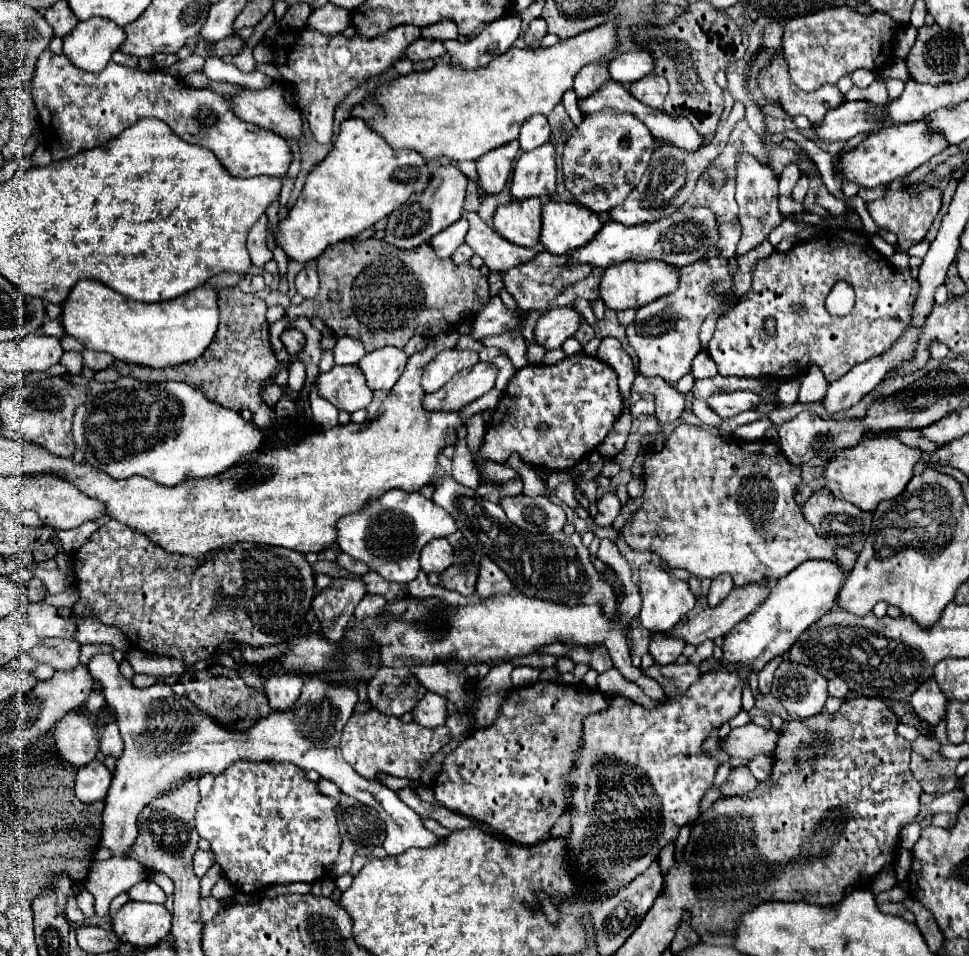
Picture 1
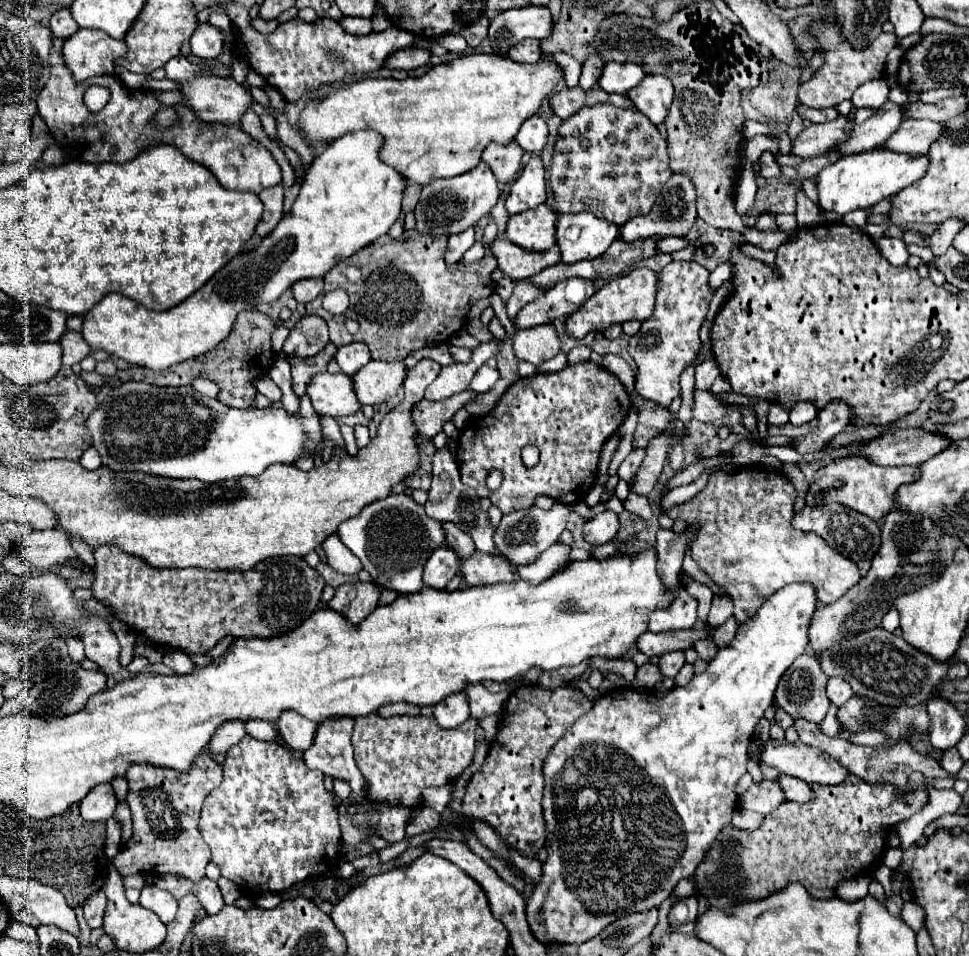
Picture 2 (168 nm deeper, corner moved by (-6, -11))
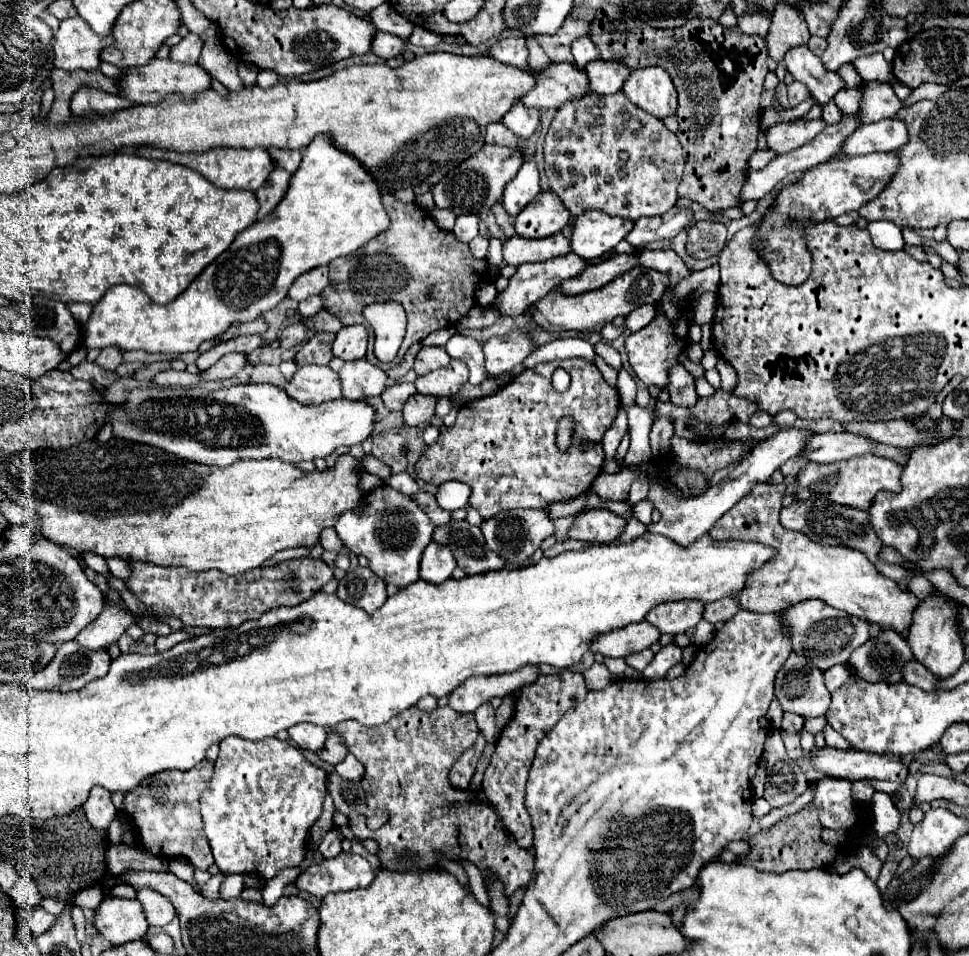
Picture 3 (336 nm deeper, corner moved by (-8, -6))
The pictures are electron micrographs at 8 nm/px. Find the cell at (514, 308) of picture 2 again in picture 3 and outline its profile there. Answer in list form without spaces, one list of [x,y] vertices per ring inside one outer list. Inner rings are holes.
[[[452,359],[448,367],[430,371],[422,377],[416,377],[414,385],[418,393],[422,395],[434,395],[434,397],[452,397],[460,391],[460,387],[468,381],[468,367],[462,361]]]

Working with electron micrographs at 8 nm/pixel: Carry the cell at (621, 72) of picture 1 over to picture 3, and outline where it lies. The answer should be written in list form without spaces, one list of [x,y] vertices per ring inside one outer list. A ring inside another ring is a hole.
[[[590,61],[584,67],[586,75],[588,75],[588,83],[590,83],[590,91],[598,93],[598,95],[608,95],[608,93],[616,93],[622,89],[624,81],[628,79],[628,75],[632,73],[628,67],[624,67],[622,63],[616,61]]]

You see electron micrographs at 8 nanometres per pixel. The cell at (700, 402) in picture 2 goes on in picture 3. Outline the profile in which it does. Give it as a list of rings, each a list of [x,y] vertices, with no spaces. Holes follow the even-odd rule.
[[[680,363],[670,367],[666,391],[670,393],[670,401],[680,407],[692,407],[698,401],[698,395],[694,389],[694,377]]]

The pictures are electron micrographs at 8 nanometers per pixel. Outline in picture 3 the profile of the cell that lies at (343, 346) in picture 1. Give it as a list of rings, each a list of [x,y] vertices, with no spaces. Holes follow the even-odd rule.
[[[348,325],[342,327],[336,333],[334,341],[334,357],[340,357],[344,361],[356,361],[364,359],[368,345],[368,333],[364,325]]]

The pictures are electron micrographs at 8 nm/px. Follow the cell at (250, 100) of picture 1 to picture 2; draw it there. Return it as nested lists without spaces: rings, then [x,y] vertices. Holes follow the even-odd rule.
[[[200,76],[192,82],[182,82],[180,92],[186,96],[186,106],[204,122],[240,126],[242,116],[254,108],[252,94],[234,78]]]

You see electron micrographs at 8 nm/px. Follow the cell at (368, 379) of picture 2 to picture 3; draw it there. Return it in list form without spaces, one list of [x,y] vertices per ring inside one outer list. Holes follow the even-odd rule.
[[[366,359],[346,363],[338,371],[340,383],[342,383],[342,397],[344,399],[366,399],[366,397],[376,397],[384,391],[388,375],[370,365]]]

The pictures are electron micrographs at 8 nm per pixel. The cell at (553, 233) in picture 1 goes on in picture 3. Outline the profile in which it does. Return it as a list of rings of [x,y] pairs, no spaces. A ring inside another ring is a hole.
[[[588,211],[574,219],[572,251],[582,259],[600,257],[614,249],[630,231],[634,223],[622,217],[614,217],[600,211]]]

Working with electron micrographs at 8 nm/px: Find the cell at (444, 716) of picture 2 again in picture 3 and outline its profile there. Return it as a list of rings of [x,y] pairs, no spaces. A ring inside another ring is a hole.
[[[524,665],[502,675],[472,675],[450,695],[450,707],[458,713],[474,713],[492,697],[506,697],[538,679],[538,665]]]

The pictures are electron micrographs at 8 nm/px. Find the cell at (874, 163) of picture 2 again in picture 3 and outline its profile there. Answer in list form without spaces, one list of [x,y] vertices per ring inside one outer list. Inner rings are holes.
[[[868,153],[848,159],[834,157],[808,169],[798,181],[784,185],[774,203],[764,213],[754,237],[756,253],[770,267],[772,277],[786,285],[800,285],[804,279],[808,279],[812,269],[812,255],[804,243],[804,231],[790,229],[790,219],[796,219],[800,225],[806,221],[822,223],[836,219],[842,213],[856,211],[864,203],[878,197],[878,193],[888,185],[896,167],[898,159],[894,153]]]

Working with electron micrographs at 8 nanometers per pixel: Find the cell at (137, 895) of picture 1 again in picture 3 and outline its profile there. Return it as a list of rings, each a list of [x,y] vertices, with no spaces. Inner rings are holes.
[[[140,889],[136,893],[136,899],[142,903],[142,909],[144,909],[144,915],[146,915],[146,921],[148,925],[152,927],[164,927],[168,925],[176,911],[172,907],[172,903],[168,899],[164,899],[160,893],[152,891],[152,889]]]

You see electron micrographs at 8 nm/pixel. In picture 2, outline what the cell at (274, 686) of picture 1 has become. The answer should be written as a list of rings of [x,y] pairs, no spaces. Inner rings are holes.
[[[284,710],[276,724],[278,724],[278,730],[280,730],[284,742],[288,746],[292,746],[294,750],[302,752],[312,744],[312,738],[314,738],[314,732],[316,732],[316,724],[306,720],[298,712]]]

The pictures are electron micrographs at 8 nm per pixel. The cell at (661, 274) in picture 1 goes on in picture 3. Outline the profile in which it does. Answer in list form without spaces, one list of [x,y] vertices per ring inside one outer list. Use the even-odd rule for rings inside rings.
[[[634,267],[632,271],[616,277],[612,283],[596,289],[596,291],[586,291],[580,295],[564,295],[560,289],[552,289],[544,299],[540,299],[538,303],[532,305],[530,315],[534,319],[534,323],[548,331],[548,333],[556,333],[556,331],[600,331],[606,323],[610,323],[614,317],[618,315],[628,315],[634,309],[650,303],[656,305],[664,291],[668,291],[670,279],[668,275],[648,269],[648,267]]]

